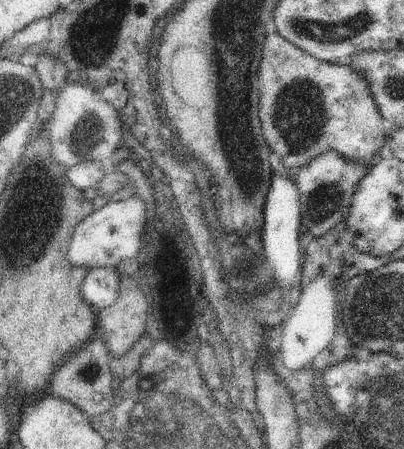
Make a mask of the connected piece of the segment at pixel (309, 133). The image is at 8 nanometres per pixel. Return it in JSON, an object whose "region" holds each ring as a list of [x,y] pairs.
{"region":[[[273,30],[265,48],[264,60],[260,69],[263,82],[261,95],[261,121],[267,133],[267,141],[274,152],[284,158],[288,167],[305,168],[317,157],[327,151],[337,151],[353,163],[370,163],[384,151],[388,142],[388,125],[383,119],[370,79],[365,73],[359,73],[348,62],[333,63],[321,61],[312,53],[293,45],[289,39]]]}

